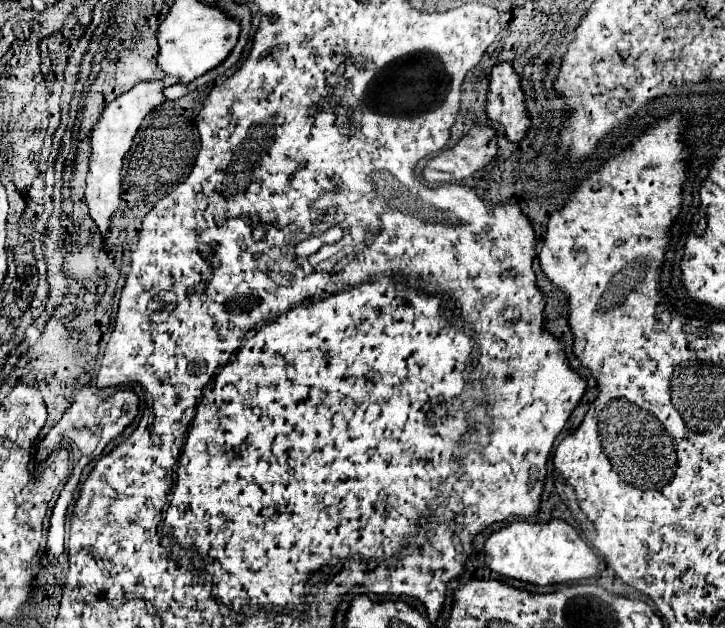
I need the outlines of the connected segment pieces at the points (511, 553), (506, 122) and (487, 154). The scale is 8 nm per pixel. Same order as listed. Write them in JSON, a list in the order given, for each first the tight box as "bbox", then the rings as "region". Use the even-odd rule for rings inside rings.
[{"bbox":[485,520,599,586],"region":[[[553,520],[547,524],[515,522],[509,528],[493,532],[485,542],[485,562],[501,576],[533,586],[579,582],[599,576],[599,558],[579,538],[575,528],[563,520]]]},{"bbox":[487,62,531,142],"region":[[[501,62],[491,70],[487,114],[493,122],[505,126],[511,142],[521,142],[529,132],[531,118],[525,106],[521,76],[507,62]]]},{"bbox":[429,126,497,182],"region":[[[491,126],[471,128],[451,150],[429,160],[429,168],[449,172],[449,182],[459,182],[485,168],[497,156],[497,138]]]}]

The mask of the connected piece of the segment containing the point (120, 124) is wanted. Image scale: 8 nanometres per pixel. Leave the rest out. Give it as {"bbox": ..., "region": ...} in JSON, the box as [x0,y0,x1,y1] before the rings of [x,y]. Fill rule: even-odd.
{"bbox":[85,76,179,238],"region":[[[167,76],[165,80],[141,82],[141,84],[133,86],[129,92],[125,92],[119,98],[115,98],[103,110],[97,126],[91,132],[93,154],[91,154],[91,160],[89,160],[91,168],[89,168],[89,176],[87,176],[85,200],[87,200],[87,206],[89,206],[89,216],[95,220],[95,224],[97,224],[97,228],[99,228],[103,238],[107,238],[111,216],[119,208],[119,202],[121,202],[121,168],[123,168],[123,158],[131,150],[131,144],[133,144],[137,132],[141,130],[143,118],[165,102],[163,88],[169,86],[169,84],[175,84],[175,82],[179,82],[177,76]]]}

